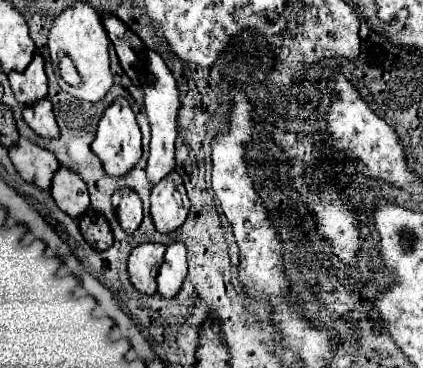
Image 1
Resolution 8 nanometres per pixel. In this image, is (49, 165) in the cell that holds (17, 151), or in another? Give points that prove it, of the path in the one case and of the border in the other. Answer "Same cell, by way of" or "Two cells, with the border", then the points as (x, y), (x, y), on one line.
Same cell, by way of (35, 155)

